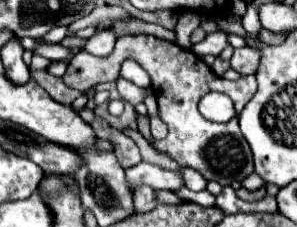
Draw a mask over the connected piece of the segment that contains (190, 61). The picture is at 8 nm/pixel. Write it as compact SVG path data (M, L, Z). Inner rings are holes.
M124 35L116 41L114 51L108 57L94 57L94 55L76 55L68 63L68 71L64 75L64 83L72 89L78 89L86 93L88 89L96 87L98 83L116 81L118 69L126 59L134 59L144 67L144 71L152 79L152 89L158 99L158 117L168 125L168 137L166 139L148 139L148 143L168 155L172 161L176 161L180 167L192 167L196 169L204 179L216 181L222 187L232 185L234 181L242 181L252 169L252 151L248 149L248 143L244 141L244 135L238 127L238 115L244 109L244 105L254 97L256 93L256 77L246 75L238 81L228 81L218 77L198 55L194 55L188 49L178 47L176 43L160 41L152 35ZM208 91L220 91L230 95L234 101L236 117L228 123L214 123L200 115L198 101Z

